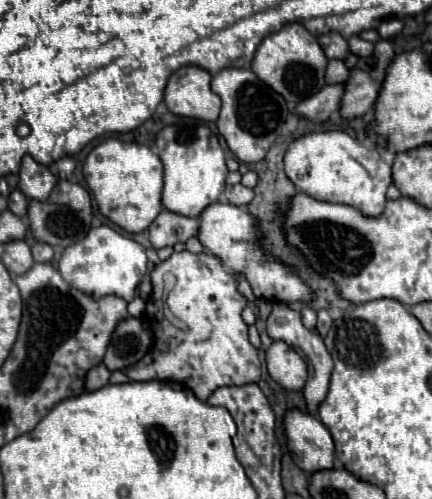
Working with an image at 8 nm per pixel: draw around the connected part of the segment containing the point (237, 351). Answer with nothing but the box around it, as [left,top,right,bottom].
[126,250,260,400]

